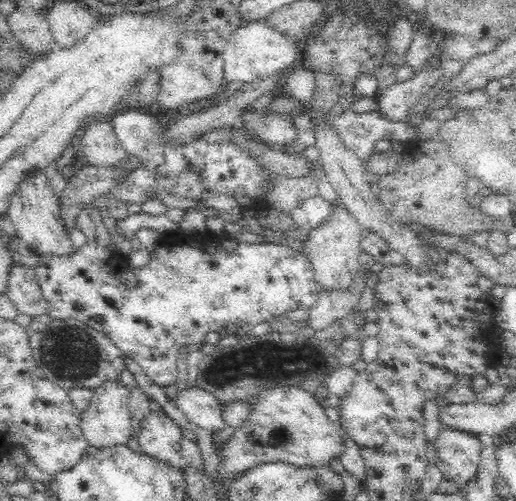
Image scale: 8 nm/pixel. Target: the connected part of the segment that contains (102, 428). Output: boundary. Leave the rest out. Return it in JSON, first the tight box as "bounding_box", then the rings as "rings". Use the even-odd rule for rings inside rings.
{"bounding_box":[80,381,136,451],"rings":[[[116,381],[116,383],[104,383],[102,387],[96,387],[93,397],[88,405],[88,410],[80,416],[81,435],[89,447],[96,451],[106,451],[114,449],[118,445],[134,444],[136,435],[136,425],[132,414],[129,412],[130,392]]]}

